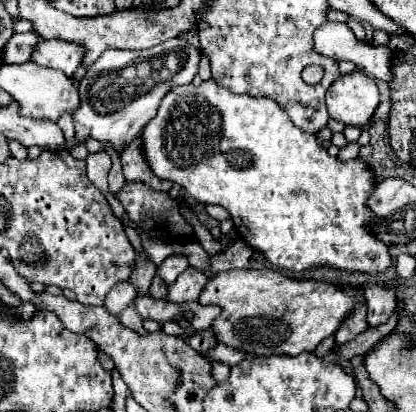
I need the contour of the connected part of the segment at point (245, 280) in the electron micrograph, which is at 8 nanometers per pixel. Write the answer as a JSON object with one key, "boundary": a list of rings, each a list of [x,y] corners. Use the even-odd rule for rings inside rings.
{"boundary":[[[247,268],[247,270],[227,270],[213,274],[211,280],[205,284],[205,288],[201,290],[199,304],[203,306],[215,304],[221,308],[221,314],[211,324],[211,330],[215,332],[219,344],[225,344],[229,348],[241,350],[251,356],[271,356],[271,354],[299,356],[301,352],[313,352],[323,338],[335,334],[347,312],[351,312],[349,308],[353,308],[357,302],[335,284],[311,278],[287,278],[281,272],[269,268],[263,270]]]}

